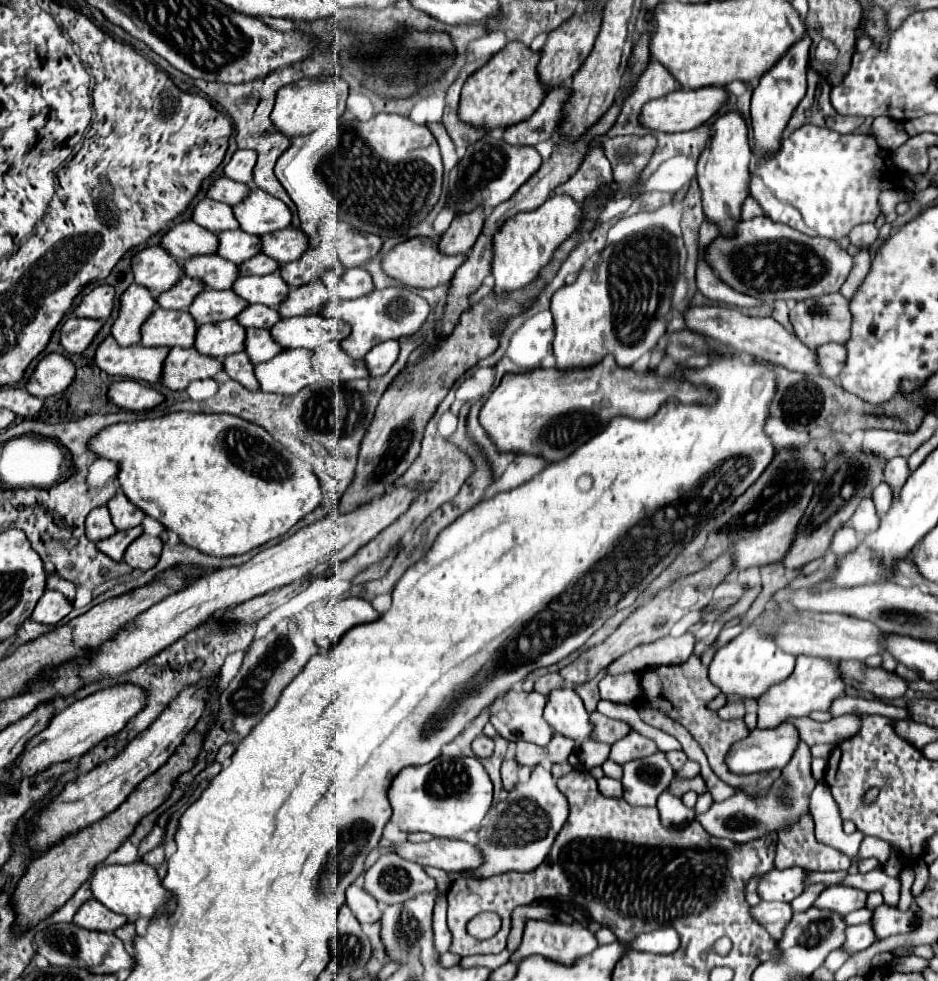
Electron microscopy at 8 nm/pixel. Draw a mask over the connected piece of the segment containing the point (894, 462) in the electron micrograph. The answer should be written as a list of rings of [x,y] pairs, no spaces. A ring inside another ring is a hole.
[[[895,457],[887,461],[885,467],[885,483],[891,487],[893,491],[893,501],[899,501],[899,491],[905,485],[909,477],[909,467],[907,467],[907,459],[903,457]]]

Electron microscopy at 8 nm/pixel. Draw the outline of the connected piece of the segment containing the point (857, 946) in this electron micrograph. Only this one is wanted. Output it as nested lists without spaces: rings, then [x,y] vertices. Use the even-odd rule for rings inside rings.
[[[865,923],[865,925],[847,927],[847,941],[845,941],[843,947],[849,949],[851,955],[855,955],[857,951],[871,947],[875,941],[877,941],[877,935],[875,935],[871,923]]]

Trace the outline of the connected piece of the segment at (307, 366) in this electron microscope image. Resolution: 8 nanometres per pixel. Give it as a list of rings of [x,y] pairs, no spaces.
[[[285,349],[279,357],[255,367],[257,381],[267,393],[293,395],[299,389],[315,381],[313,373],[313,351],[309,349]]]

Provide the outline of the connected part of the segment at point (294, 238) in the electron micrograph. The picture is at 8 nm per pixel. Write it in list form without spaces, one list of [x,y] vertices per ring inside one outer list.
[[[293,227],[261,237],[261,241],[263,241],[263,253],[281,263],[297,261],[309,247],[307,235],[301,229],[293,229]]]

